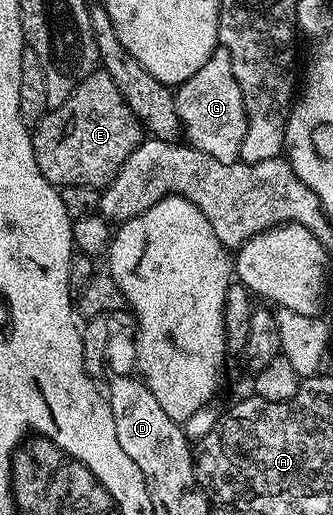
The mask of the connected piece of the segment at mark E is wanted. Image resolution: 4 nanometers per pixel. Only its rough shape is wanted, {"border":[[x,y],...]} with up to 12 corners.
{"border":[[91,72],[31,129],[52,184],[100,190],[146,132]]}

